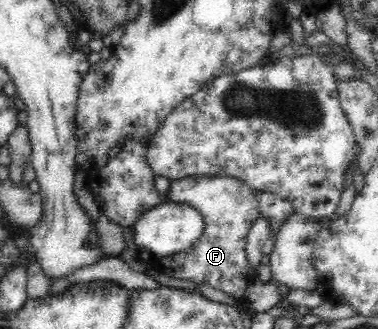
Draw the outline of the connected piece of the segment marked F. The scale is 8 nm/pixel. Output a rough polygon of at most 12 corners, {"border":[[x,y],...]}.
{"border":[[229,175],[170,180],[167,201],[200,211],[187,250],[153,262],[173,279],[242,301],[256,191]]}

